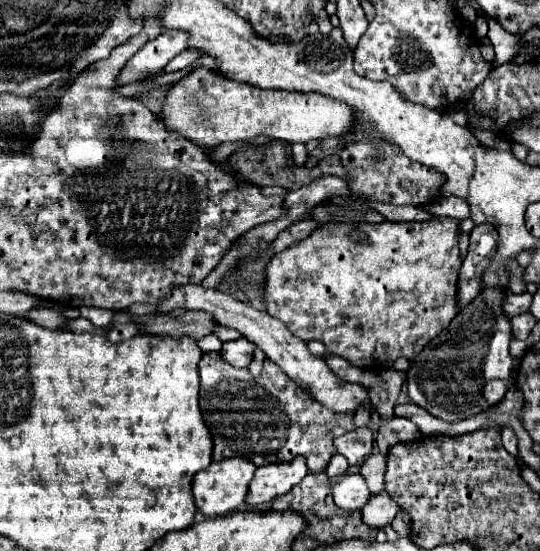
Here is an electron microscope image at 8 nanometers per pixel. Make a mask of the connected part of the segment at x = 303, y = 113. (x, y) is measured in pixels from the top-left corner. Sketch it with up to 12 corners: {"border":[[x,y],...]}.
{"border":[[197,67],[163,121],[201,145],[351,133],[355,111]]}

